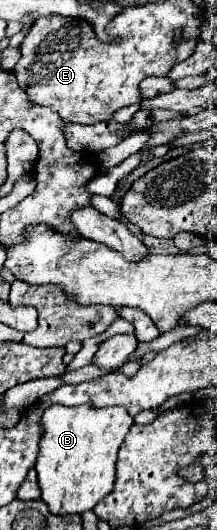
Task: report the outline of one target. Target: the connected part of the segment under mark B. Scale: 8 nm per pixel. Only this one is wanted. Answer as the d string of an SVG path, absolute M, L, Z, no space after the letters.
M50 405L42 415L42 443L38 451L36 471L38 471L38 485L42 491L42 501L48 505L52 513L82 513L88 509L94 509L96 503L100 503L114 487L114 475L116 475L116 453L128 433L128 429L134 425L132 417L122 407L94 407L94 405Z

